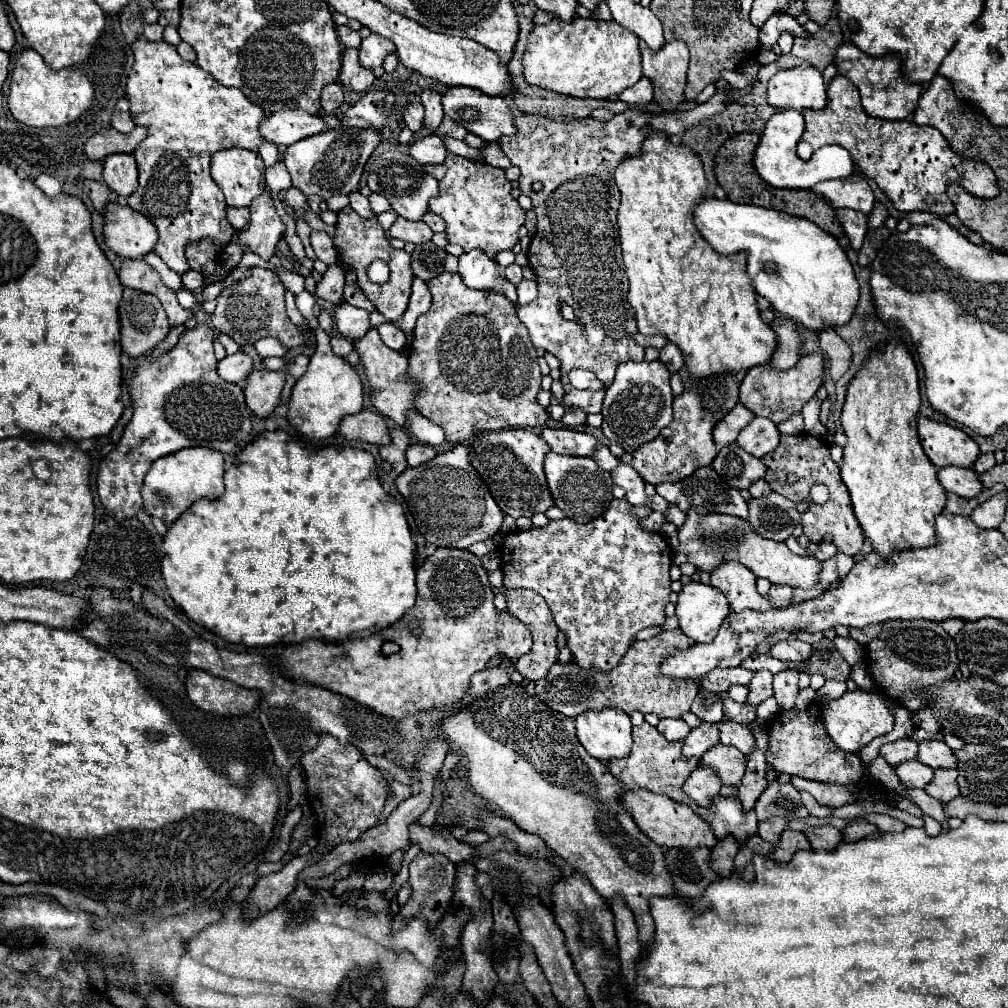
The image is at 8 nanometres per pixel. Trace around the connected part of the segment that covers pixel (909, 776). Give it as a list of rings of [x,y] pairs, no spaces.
[[[918,759],[904,761],[898,767],[894,767],[894,771],[906,787],[920,787],[920,789],[924,789],[932,781],[932,775],[934,775],[934,771],[928,765],[920,763]]]

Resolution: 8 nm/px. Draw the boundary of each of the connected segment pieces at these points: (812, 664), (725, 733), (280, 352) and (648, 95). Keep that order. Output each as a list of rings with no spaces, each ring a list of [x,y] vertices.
[[[824,637],[822,641],[812,643],[812,659],[806,661],[804,673],[808,675],[820,673],[826,679],[846,681],[850,675],[850,665],[838,653],[838,649],[834,647],[834,641]]]
[[[720,721],[720,743],[736,745],[744,755],[750,755],[754,749],[754,735],[750,725],[740,725],[734,721]]]
[[[260,339],[260,341],[256,341],[254,347],[262,357],[272,357],[272,355],[286,357],[286,353],[288,353],[288,349],[284,349],[284,345],[280,345],[280,341],[276,341],[276,339]]]
[[[642,77],[636,85],[632,85],[632,87],[626,89],[626,91],[622,91],[622,93],[618,95],[618,99],[624,101],[624,103],[628,103],[628,105],[650,103],[650,101],[652,101],[652,83],[650,83],[646,77]]]

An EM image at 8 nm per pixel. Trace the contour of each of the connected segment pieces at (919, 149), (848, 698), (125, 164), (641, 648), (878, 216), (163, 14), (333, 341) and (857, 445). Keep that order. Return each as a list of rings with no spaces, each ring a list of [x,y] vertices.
[[[836,75],[828,85],[828,105],[822,111],[806,111],[806,131],[798,141],[798,157],[808,161],[812,153],[824,145],[842,145],[854,157],[860,171],[874,179],[888,195],[898,211],[928,211],[938,217],[954,213],[954,205],[946,195],[948,185],[960,185],[970,195],[992,199],[998,195],[994,171],[986,163],[974,163],[952,151],[938,129],[914,125],[910,121],[886,121],[864,113],[854,83]]]
[[[846,691],[840,699],[828,701],[822,707],[822,717],[826,725],[826,733],[830,733],[830,739],[848,753],[856,753],[860,747],[870,743],[874,737],[880,737],[884,733],[890,733],[894,729],[894,715],[886,707],[884,699],[878,693],[870,691]]]
[[[108,155],[102,169],[106,185],[120,197],[128,197],[138,187],[138,169],[132,155]]]
[[[662,631],[660,635],[646,639],[646,641],[634,641],[628,647],[628,653],[616,669],[602,673],[602,671],[586,671],[580,669],[576,663],[560,665],[554,663],[546,677],[536,681],[536,695],[542,703],[546,703],[550,709],[566,715],[566,717],[578,717],[580,713],[594,709],[606,709],[606,707],[618,707],[626,713],[640,711],[640,713],[656,713],[658,717],[680,717],[684,711],[690,709],[698,685],[694,681],[676,681],[670,677],[664,677],[660,673],[660,665],[664,657],[668,657],[674,651],[684,651],[690,647],[690,639],[680,631]]]
[[[876,203],[874,209],[872,209],[872,213],[868,215],[868,227],[880,227],[886,221],[886,217],[888,217],[886,207],[882,203]]]
[[[160,11],[158,23],[162,27],[178,27],[178,23],[180,23],[180,11]]]
[[[332,335],[330,337],[330,345],[332,345],[332,351],[338,355],[338,357],[344,357],[344,355],[348,355],[354,347],[352,347],[352,343],[346,339],[346,337],[342,337],[342,335]]]
[[[892,341],[886,345],[884,353],[874,351],[870,355],[866,365],[860,369],[858,377],[848,387],[842,411],[842,427],[848,437],[848,443],[844,447],[844,463],[840,467],[840,475],[844,485],[848,487],[854,517],[858,519],[864,537],[870,539],[874,551],[884,557],[890,557],[894,551],[936,545],[934,519],[944,511],[946,505],[946,491],[938,483],[936,467],[930,463],[918,441],[916,433],[918,407],[920,407],[920,389],[918,389],[916,365],[908,349],[900,341]]]

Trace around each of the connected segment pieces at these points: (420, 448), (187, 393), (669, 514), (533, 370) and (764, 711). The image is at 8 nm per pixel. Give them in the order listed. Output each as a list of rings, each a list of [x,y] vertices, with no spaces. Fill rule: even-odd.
[[[414,443],[408,447],[408,453],[406,453],[406,463],[408,467],[418,467],[426,461],[430,461],[432,457],[436,455],[436,451],[428,445],[420,445],[420,443]]]
[[[208,323],[184,331],[178,343],[156,359],[136,357],[122,367],[122,381],[132,403],[132,419],[126,425],[118,445],[100,463],[96,487],[100,503],[116,519],[130,519],[142,507],[142,481],[150,465],[184,447],[210,447],[230,453],[252,429],[252,413],[244,403],[238,385],[226,383],[216,373],[214,331]]]
[[[670,505],[668,511],[664,513],[664,517],[666,517],[666,521],[674,523],[676,527],[682,527],[684,525],[684,519],[686,519],[686,513],[682,513],[680,509],[676,509],[676,505]]]
[[[442,273],[438,277],[434,277],[432,281],[428,281],[428,289],[432,291],[432,309],[418,317],[416,327],[414,327],[414,341],[410,347],[410,355],[408,355],[408,377],[410,381],[416,381],[416,385],[420,385],[420,391],[416,395],[416,411],[424,417],[428,417],[428,421],[436,421],[436,425],[440,425],[446,433],[446,441],[448,443],[460,443],[468,437],[472,437],[478,429],[488,429],[488,431],[502,431],[502,429],[518,429],[518,427],[528,427],[528,429],[540,429],[546,425],[548,421],[548,413],[544,407],[540,407],[536,403],[536,393],[540,391],[540,369],[538,369],[538,355],[536,349],[528,337],[526,327],[520,323],[520,319],[516,317],[516,307],[502,295],[496,291],[480,291],[480,289],[470,289],[462,283],[462,279],[454,273]]]
[[[774,697],[767,699],[757,706],[757,723],[760,726],[765,726],[766,724],[773,721],[779,712],[778,704]]]

